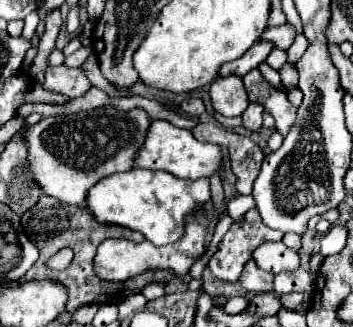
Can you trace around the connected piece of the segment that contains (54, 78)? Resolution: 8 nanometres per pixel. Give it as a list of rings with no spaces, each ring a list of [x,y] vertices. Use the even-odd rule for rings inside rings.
[[[50,66],[46,70],[46,78],[42,86],[50,92],[60,92],[70,98],[84,96],[92,88],[84,68],[68,68],[68,66],[56,66],[56,68]]]

